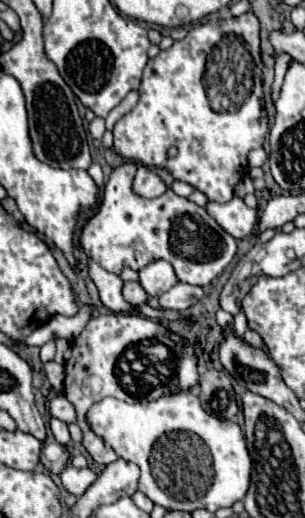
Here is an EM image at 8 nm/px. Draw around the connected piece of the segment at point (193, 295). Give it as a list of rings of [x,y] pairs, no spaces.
[[[178,282],[178,284],[172,286],[168,292],[164,292],[164,294],[158,298],[158,302],[160,302],[162,308],[188,310],[190,306],[194,306],[194,304],[200,302],[202,298],[204,298],[204,288]]]

